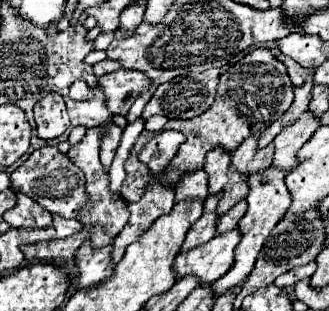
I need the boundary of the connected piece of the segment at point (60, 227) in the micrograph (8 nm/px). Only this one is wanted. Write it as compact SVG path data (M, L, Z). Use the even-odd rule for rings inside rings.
M54 215L54 221L48 229L42 229L42 239L62 239L68 235L74 235L82 229L82 225L76 219L64 219L60 215Z

